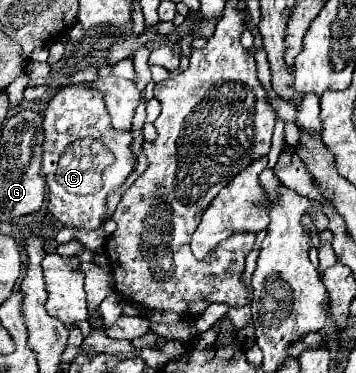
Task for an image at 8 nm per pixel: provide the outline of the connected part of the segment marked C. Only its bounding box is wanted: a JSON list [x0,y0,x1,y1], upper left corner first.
[42,86,134,230]

